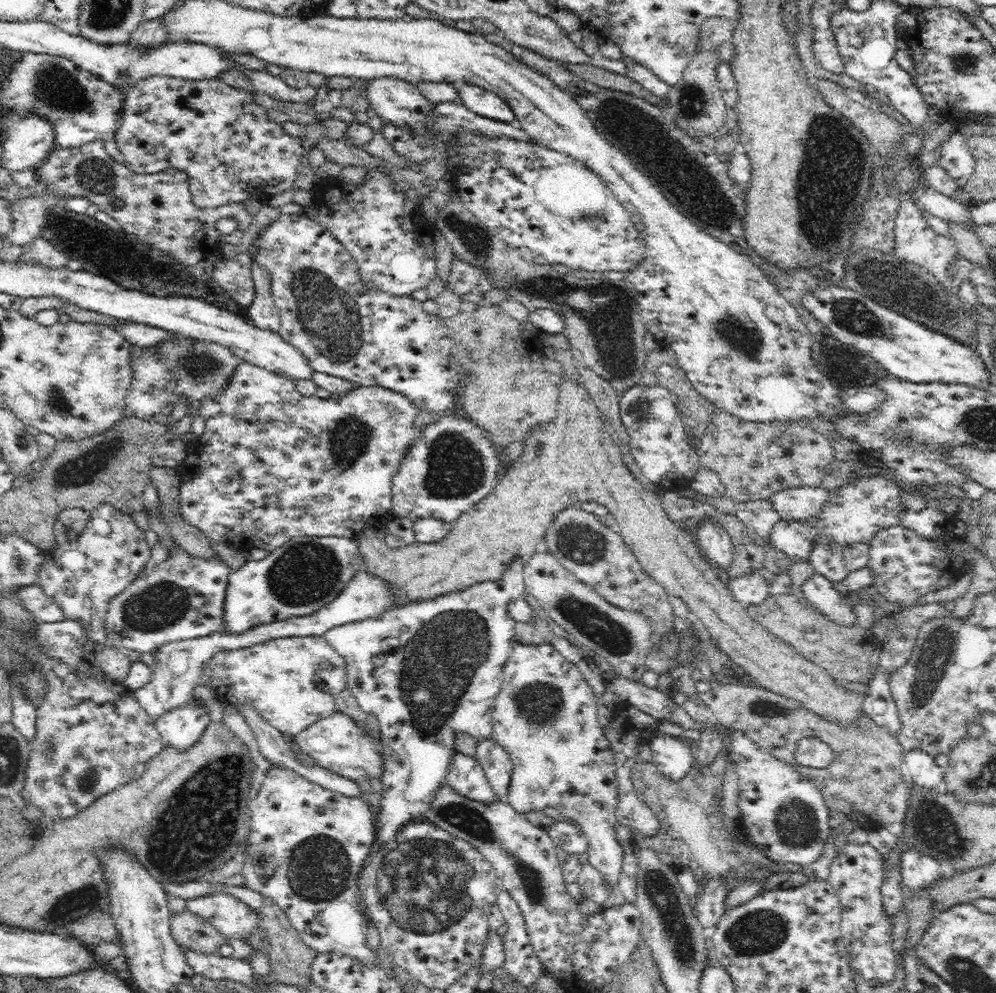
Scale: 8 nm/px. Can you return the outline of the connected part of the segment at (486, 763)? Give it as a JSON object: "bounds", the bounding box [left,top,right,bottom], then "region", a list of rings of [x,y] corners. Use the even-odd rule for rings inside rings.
{"bounds":[475,739,513,801],"region":[[[493,739],[482,740],[478,742],[475,758],[482,765],[496,799],[506,801],[513,768],[508,752]]]}

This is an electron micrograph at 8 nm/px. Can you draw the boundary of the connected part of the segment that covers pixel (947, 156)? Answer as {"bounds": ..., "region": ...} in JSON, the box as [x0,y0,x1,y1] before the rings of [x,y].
{"bounds":[937,130,975,188],"region":[[[958,130],[939,144],[937,153],[941,153],[939,166],[946,169],[959,187],[963,188],[975,171],[974,155],[970,153],[967,139]]]}

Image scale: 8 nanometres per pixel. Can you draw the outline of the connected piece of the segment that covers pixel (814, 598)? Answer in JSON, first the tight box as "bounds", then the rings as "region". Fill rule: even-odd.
{"bounds":[800,573,857,626],"region":[[[820,573],[812,574],[800,586],[800,591],[810,604],[827,616],[830,622],[839,626],[852,626],[857,622],[855,611],[846,603],[845,595],[836,590],[834,583]]]}

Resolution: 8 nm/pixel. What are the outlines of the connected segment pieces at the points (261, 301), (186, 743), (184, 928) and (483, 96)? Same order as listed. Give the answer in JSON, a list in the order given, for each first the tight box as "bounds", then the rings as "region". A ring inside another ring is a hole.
[{"bounds":[247,261,281,332],"region":[[[247,261],[247,263],[251,268],[256,294],[254,302],[250,304],[248,309],[248,318],[262,330],[278,332],[281,315],[271,296],[271,277],[268,270],[259,266],[256,262]]]},{"bounds":[155,697,211,751],"region":[[[193,697],[188,704],[172,708],[155,720],[164,746],[170,745],[174,749],[186,751],[201,740],[211,719],[206,710],[196,705],[196,701]]]},{"bounds":[170,908,226,954],"region":[[[187,908],[183,913],[172,913],[170,928],[173,937],[181,947],[202,954],[219,952],[220,946],[226,943],[224,935],[212,923],[190,912]]]},{"bounds":[456,82,516,123],"region":[[[460,82],[456,86],[457,96],[463,105],[480,116],[515,123],[516,118],[512,107],[501,97],[476,84]]]}]

